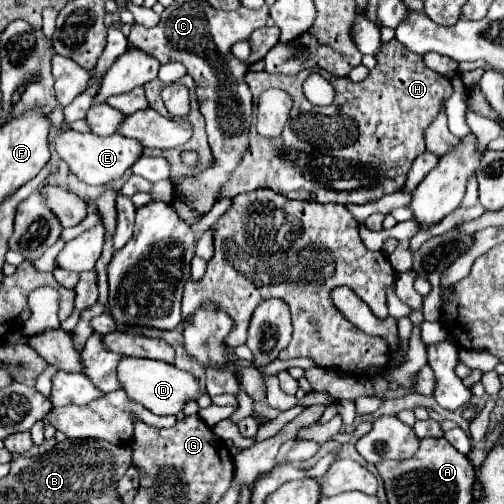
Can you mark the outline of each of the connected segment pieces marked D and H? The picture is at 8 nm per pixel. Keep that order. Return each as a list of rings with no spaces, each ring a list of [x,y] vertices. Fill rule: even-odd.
[[[123,357],[117,369],[119,369],[119,381],[123,381],[125,393],[133,401],[139,401],[141,405],[145,405],[149,411],[157,415],[177,415],[179,411],[183,411],[187,401],[197,401],[197,397],[201,395],[199,381],[191,373],[181,371],[175,365],[165,361]]]
[[[391,39],[389,43],[383,45],[383,53],[379,53],[375,69],[371,69],[371,73],[367,75],[367,79],[361,81],[361,83],[353,83],[349,77],[335,77],[335,75],[327,73],[325,69],[313,69],[313,71],[311,71],[311,69],[305,69],[305,71],[301,71],[299,75],[275,75],[275,73],[267,73],[267,71],[261,71],[261,73],[251,73],[251,71],[249,71],[249,73],[247,73],[245,81],[247,81],[247,85],[251,87],[251,93],[253,93],[253,117],[257,117],[257,97],[259,97],[265,89],[269,89],[269,87],[277,87],[277,89],[287,91],[287,93],[293,97],[293,109],[291,109],[291,117],[289,117],[289,121],[287,121],[283,133],[281,133],[281,137],[277,137],[277,139],[265,139],[265,137],[261,137],[261,135],[257,133],[257,129],[255,129],[255,119],[253,119],[251,135],[249,135],[249,137],[251,137],[251,149],[249,149],[247,157],[243,157],[243,161],[239,163],[239,169],[235,169],[235,173],[233,173],[233,177],[231,177],[231,183],[227,183],[227,189],[223,189],[223,197],[227,197],[227,195],[229,195],[229,197],[235,197],[235,195],[239,195],[239,193],[247,193],[247,191],[255,191],[255,189],[273,189],[275,193],[279,193],[279,195],[283,195],[283,197],[287,197],[287,199],[315,201],[315,203],[341,203],[341,205],[355,203],[355,205],[365,205],[365,203],[371,203],[371,201],[381,199],[383,195],[389,195],[389,193],[395,193],[395,191],[403,189],[403,183],[407,181],[407,173],[409,173],[409,169],[411,169],[413,157],[417,157],[417,155],[423,153],[423,149],[425,149],[423,129],[437,117],[439,105],[453,93],[453,87],[451,87],[449,79],[445,79],[445,77],[439,75],[437,71],[425,67],[421,55],[411,53],[405,45],[399,45],[399,41],[395,41],[395,39]],[[313,71],[321,73],[321,75],[335,87],[335,93],[337,93],[337,95],[335,95],[335,103],[333,103],[333,105],[329,105],[329,107],[311,105],[311,103],[307,101],[307,97],[303,95],[301,85],[303,85],[303,81],[305,81],[305,75],[309,75],[309,73],[313,73]]]

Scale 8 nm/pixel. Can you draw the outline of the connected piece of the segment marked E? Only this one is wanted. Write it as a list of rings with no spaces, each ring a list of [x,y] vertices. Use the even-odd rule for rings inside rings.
[[[65,131],[59,133],[55,139],[55,151],[61,155],[61,159],[67,161],[71,171],[87,185],[107,185],[115,179],[119,179],[127,169],[133,167],[135,161],[143,155],[143,145],[139,141],[133,141],[123,135],[115,137],[99,137],[93,133],[77,133],[77,131]]]

